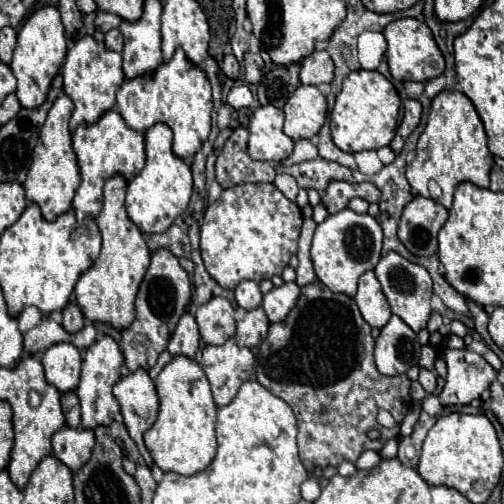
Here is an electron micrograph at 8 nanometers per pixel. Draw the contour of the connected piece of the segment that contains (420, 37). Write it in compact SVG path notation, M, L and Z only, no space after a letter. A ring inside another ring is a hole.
M397 19L389 23L383 31L387 39L387 65L389 73L395 81L429 81L433 77L439 77L445 69L445 59L433 39L431 29L417 21L417 19Z

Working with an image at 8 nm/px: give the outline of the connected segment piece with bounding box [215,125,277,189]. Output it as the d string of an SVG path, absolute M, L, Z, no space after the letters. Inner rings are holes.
M233 129L227 139L223 151L215 163L215 175L223 189L235 187L241 183L257 183L257 181L273 181L275 167L269 161L253 161L247 153L247 129Z

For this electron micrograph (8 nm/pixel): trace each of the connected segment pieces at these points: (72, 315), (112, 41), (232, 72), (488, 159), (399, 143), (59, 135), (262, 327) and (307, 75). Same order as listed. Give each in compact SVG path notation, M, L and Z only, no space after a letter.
M69 301L67 307L63 309L63 327L69 331L69 333L75 333L79 329L83 329L85 325L85 317L81 313L81 309L77 307L75 301Z
M111 29L109 33L105 33L105 45L111 51L123 51L123 35L119 29Z
M225 55L221 69L223 69L223 73L225 73L229 79L237 79L237 77L239 77L239 63L237 63L235 55Z
M459 91L439 93L431 103L427 127L415 147L415 159L407 165L409 185L419 195L429 197L429 181L435 181L443 189L443 195L437 201L449 209L453 203L453 191L459 183L469 181L477 187L489 187L491 165L493 155L487 149L487 135L469 97Z
M403 99L403 109L405 109L403 123L401 123L399 129L397 129L395 139L391 141L391 149L393 149L395 153L401 151L407 135L409 135L409 133L419 125L419 121L421 121L421 103L419 103L417 99Z
M61 93L55 99L53 107L49 109L47 119L39 131L39 141L33 149L31 165L27 171L27 181L23 183L27 199L41 207L41 213L47 221L53 221L55 217L59 217L61 213L71 209L73 195L81 183L81 171L79 171L77 155L71 145L71 131L69 131L71 111L73 111L71 99L65 93Z
M261 307L247 311L245 319L237 323L237 343L243 347L257 347L267 337L269 319Z
M315 49L309 57L303 59L301 75L303 85L321 85L333 81L333 61L325 49Z

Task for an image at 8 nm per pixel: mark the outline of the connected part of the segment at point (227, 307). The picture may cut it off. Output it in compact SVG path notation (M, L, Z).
M211 297L197 309L197 325L207 345L223 345L235 337L235 309L225 297Z

